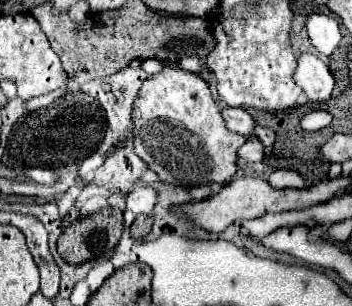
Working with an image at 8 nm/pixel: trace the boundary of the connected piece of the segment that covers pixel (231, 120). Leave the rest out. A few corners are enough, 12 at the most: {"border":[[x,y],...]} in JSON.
{"border":[[223,107],[229,131],[249,137],[255,121],[245,109]]}

